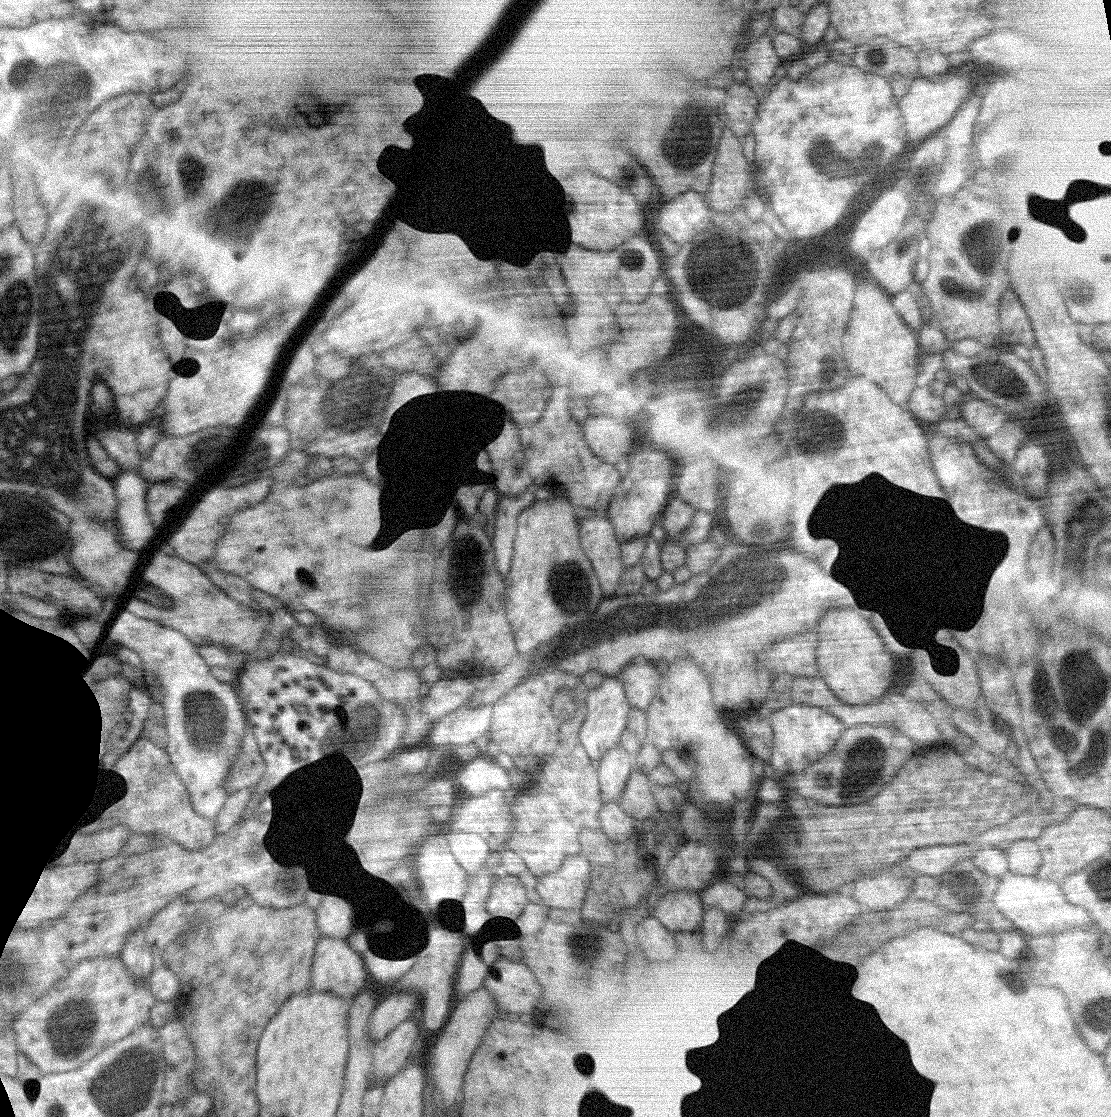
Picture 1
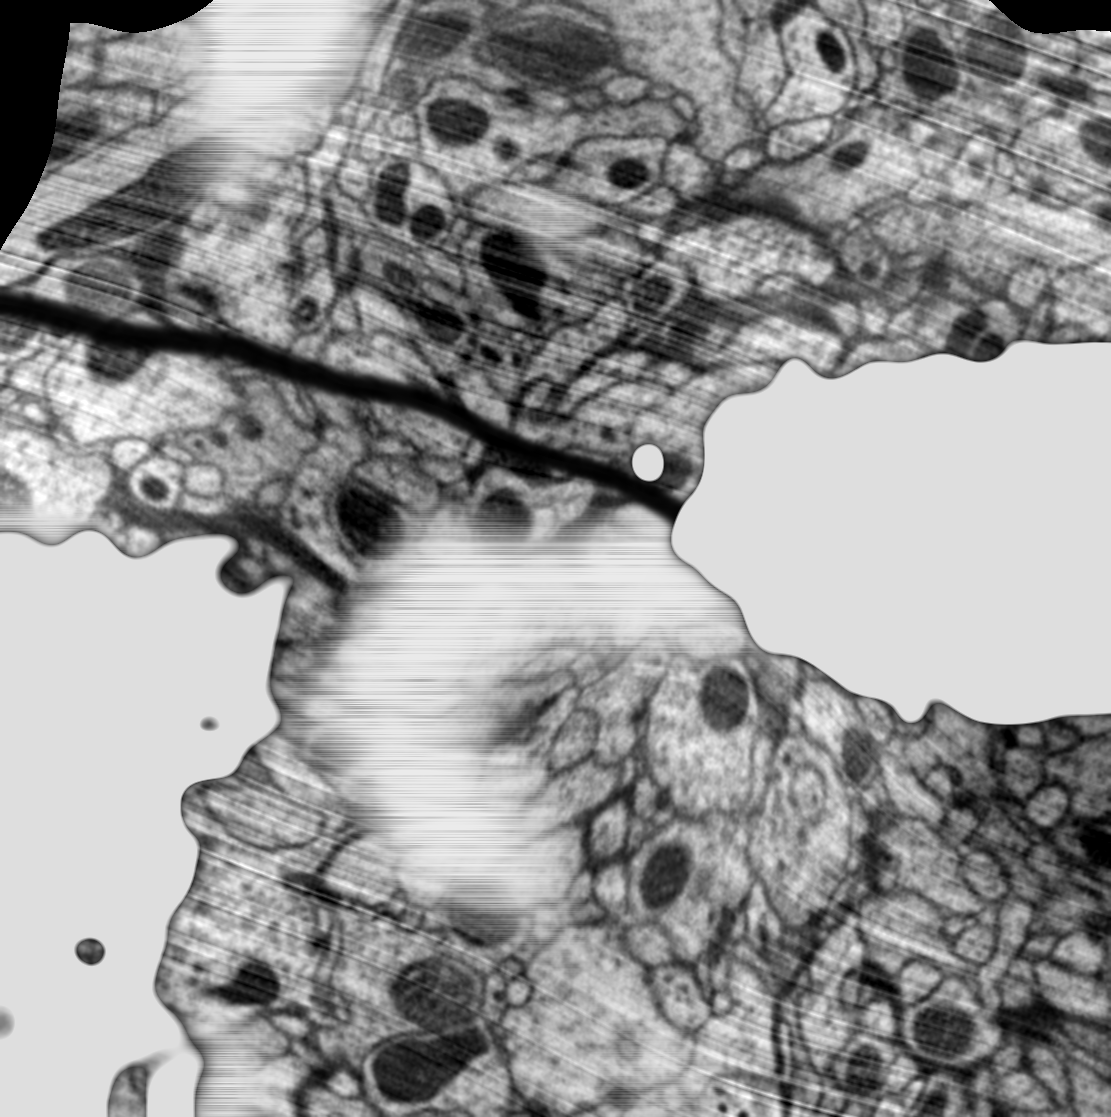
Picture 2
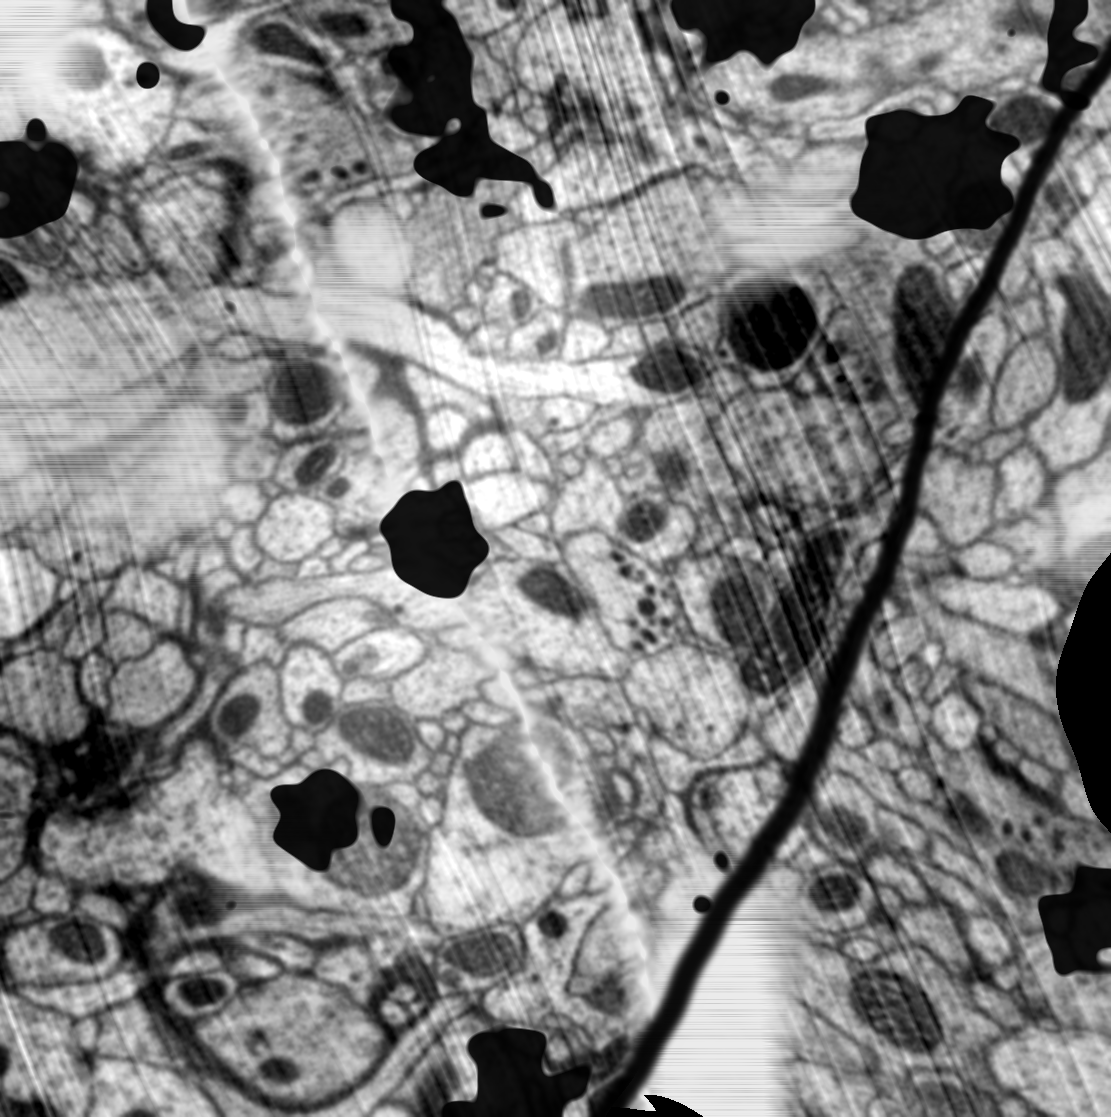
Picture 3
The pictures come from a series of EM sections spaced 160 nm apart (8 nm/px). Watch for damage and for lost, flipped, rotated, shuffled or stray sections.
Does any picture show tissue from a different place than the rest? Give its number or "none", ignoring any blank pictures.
none

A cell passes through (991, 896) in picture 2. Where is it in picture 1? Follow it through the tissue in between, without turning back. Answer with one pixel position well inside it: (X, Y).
(563, 891)

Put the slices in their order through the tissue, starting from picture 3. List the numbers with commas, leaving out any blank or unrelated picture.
3, 2, 1

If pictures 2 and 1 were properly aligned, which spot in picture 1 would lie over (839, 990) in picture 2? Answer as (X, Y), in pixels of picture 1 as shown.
(456, 787)

